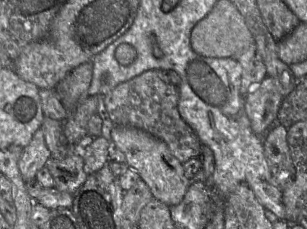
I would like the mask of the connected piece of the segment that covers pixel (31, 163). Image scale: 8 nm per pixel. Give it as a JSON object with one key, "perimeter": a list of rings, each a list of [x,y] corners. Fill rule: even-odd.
{"perimeter":[[[40,127],[18,160],[18,169],[24,181],[35,179],[37,172],[45,166],[50,157],[44,133]]]}

